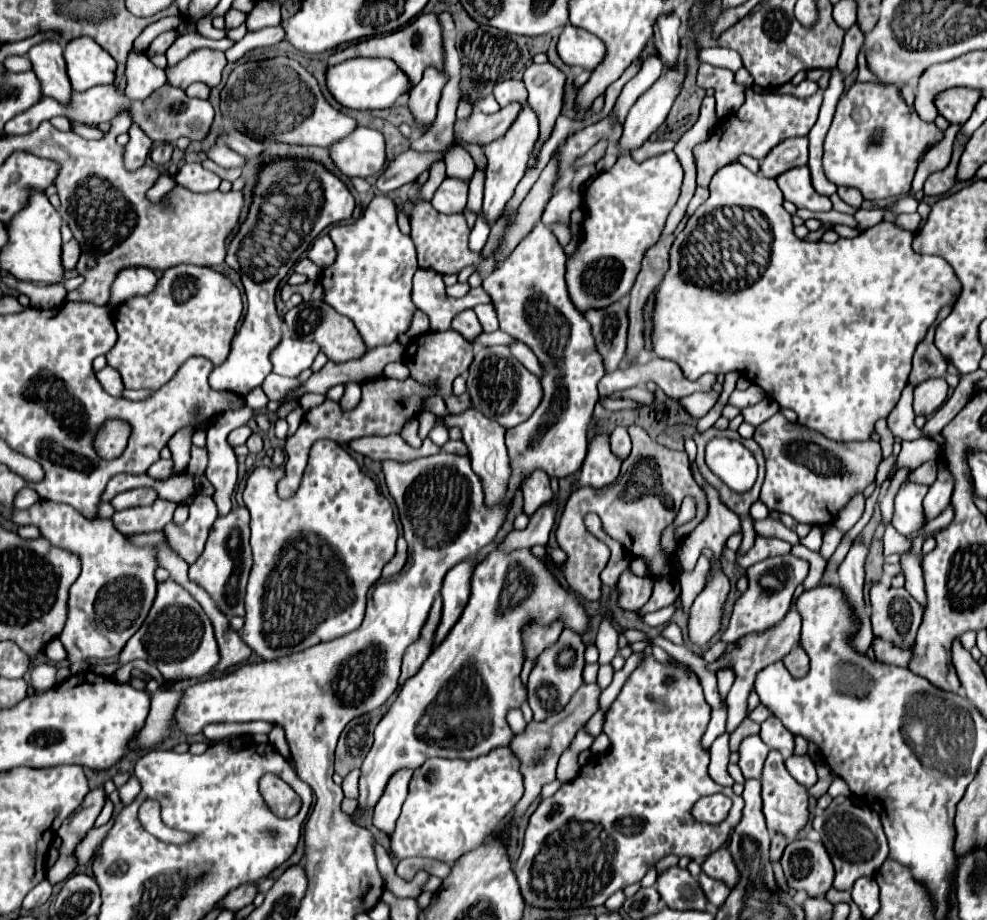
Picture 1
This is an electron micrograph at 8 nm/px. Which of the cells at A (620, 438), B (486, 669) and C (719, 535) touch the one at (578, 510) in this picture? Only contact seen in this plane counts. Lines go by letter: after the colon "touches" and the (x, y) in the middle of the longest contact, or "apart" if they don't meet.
A: touches (631, 444)
B: touches (573, 592)
C: touches (703, 492)

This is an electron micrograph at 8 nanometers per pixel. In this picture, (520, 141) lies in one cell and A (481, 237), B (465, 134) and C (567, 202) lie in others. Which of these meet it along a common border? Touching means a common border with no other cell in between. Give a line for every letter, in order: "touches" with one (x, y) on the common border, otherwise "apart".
A: touches (485, 219)
B: touches (507, 129)
C: apart

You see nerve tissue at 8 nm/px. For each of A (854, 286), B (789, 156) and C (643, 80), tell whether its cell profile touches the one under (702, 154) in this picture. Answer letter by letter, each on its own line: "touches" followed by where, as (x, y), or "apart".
A: touches (719, 169)
B: touches (780, 142)
C: apart

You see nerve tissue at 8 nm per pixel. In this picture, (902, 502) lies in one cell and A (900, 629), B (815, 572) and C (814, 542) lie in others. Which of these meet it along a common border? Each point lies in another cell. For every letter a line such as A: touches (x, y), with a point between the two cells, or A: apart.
A: apart
B: apart
C: apart

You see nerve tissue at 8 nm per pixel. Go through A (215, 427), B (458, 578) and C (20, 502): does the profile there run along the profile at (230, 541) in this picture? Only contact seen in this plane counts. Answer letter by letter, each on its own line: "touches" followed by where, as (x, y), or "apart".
A: touches (228, 512)
B: apart
C: apart

